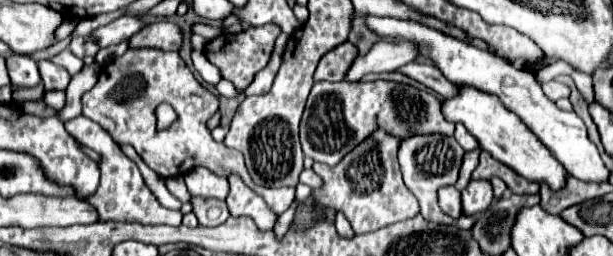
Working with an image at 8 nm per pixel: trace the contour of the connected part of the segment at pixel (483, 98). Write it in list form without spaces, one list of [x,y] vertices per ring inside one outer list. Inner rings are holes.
[[[461,86],[455,98],[443,102],[443,114],[449,122],[465,124],[465,128],[479,140],[483,150],[487,150],[505,166],[511,166],[511,170],[515,170],[519,176],[537,184],[547,184],[551,190],[565,188],[565,182],[569,178],[565,166],[561,166],[561,162],[557,162],[557,158],[537,138],[533,138],[529,128],[513,112],[509,112],[497,96]]]

